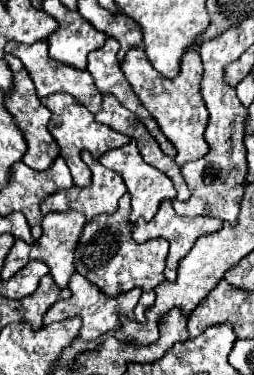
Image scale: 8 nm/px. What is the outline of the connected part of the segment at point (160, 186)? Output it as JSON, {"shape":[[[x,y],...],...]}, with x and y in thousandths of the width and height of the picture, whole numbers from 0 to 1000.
{"shape":[[[512,373],[512,379],[504,379],[496,389],[480,389],[480,395],[457,395],[457,400],[417,405],[417,411],[394,421],[394,437],[480,464],[480,475],[488,475],[488,485],[496,485],[496,501],[504,501],[504,512],[512,512],[512,523],[520,523],[520,533],[512,533],[512,555],[520,555],[520,565],[512,565],[512,592],[528,592],[528,587],[543,587],[543,581],[598,587],[598,576],[622,565],[638,533],[654,533],[654,528],[669,528],[669,533],[693,528],[677,480],[669,480],[646,459],[622,459],[614,448],[591,448],[591,443],[559,427],[559,416],[551,416],[543,389],[535,389],[528,373]]]}

